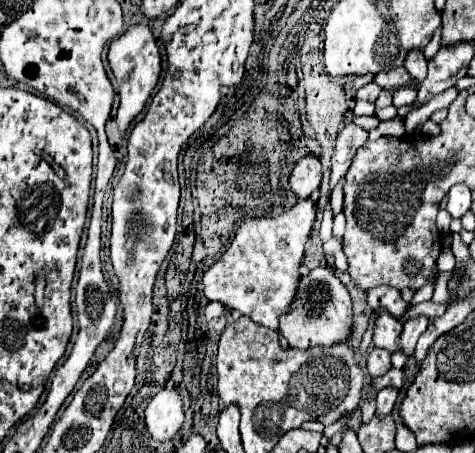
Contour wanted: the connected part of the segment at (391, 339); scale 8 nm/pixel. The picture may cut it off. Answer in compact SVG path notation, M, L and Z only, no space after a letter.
M376 308L374 314L376 314L376 320L374 320L374 346L390 350L390 352L396 352L402 322L398 318L394 318L384 308Z

